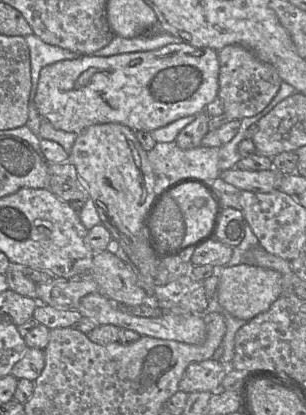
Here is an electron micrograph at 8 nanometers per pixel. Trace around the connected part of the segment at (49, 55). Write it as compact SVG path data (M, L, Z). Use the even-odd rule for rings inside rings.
M34 34L24 38L30 51L31 92L36 92L39 74L44 66L81 56L59 46L47 44Z

